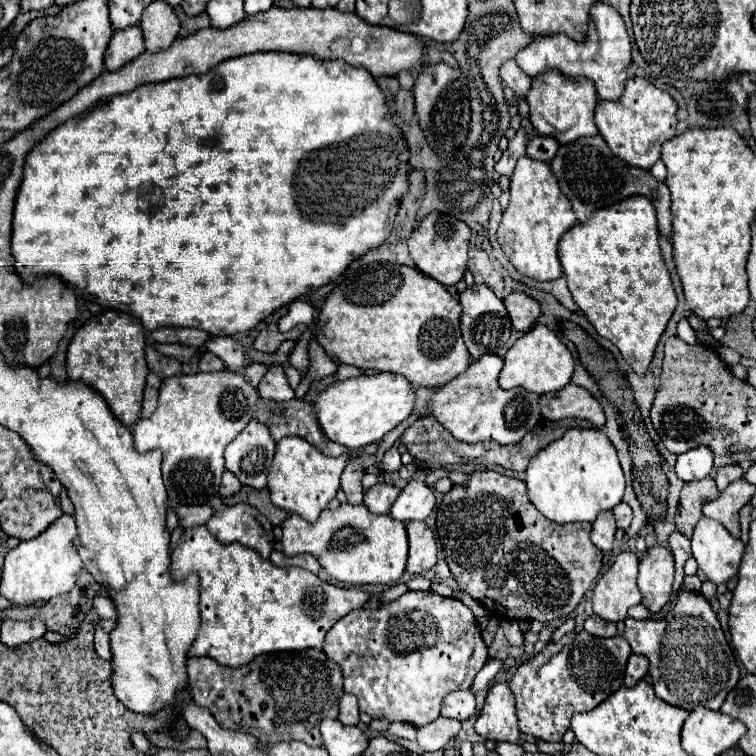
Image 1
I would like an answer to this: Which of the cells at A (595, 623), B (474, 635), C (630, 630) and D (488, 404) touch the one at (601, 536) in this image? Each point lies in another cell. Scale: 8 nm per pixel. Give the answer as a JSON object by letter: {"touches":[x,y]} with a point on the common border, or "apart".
{"A":"apart","B":"apart","C":"apart","D":"apart"}

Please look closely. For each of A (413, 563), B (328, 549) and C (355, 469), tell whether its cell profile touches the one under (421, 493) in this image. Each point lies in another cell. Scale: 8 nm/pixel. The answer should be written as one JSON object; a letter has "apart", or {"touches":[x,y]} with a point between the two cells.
{"A":{"touches":[414,520]},"B":{"touches":[395,519]},"C":"apart"}

